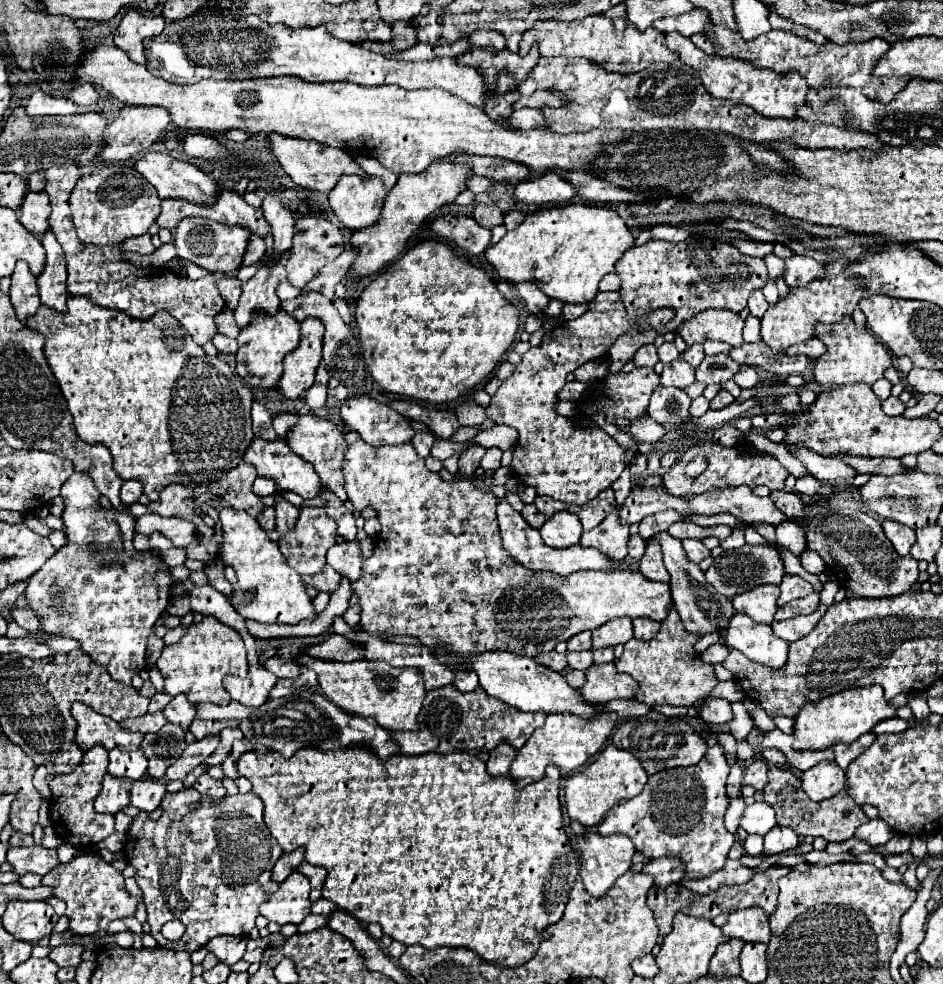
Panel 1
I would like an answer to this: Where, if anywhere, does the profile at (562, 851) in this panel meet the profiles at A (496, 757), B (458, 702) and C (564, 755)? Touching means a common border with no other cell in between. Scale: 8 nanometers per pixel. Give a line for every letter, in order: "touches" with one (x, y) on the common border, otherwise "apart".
A: touches (492, 775)
B: touches (438, 753)
C: touches (532, 781)

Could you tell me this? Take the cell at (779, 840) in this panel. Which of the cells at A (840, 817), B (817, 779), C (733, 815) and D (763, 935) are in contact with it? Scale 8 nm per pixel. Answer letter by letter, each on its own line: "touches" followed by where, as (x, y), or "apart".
A: touches (791, 829)
B: apart
C: apart
D: apart

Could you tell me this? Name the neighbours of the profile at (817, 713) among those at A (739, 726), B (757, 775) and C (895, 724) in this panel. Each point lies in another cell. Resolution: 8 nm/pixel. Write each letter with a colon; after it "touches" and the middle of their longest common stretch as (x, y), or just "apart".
A: apart
B: apart
C: touches (882, 721)

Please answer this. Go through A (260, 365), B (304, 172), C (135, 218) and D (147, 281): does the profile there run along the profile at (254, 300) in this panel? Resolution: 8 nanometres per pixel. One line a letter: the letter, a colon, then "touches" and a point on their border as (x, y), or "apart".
A: touches (260, 312)
B: apart
C: apart
D: touches (253, 274)

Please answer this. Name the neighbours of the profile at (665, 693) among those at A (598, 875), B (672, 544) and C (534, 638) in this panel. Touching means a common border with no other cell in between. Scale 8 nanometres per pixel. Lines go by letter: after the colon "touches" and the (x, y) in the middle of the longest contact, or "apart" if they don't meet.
A: apart
B: touches (684, 625)
C: touches (667, 614)

